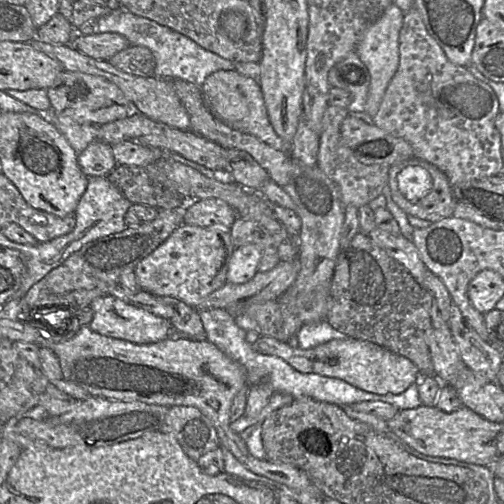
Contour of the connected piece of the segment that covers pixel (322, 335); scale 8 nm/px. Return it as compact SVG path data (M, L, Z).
M326 320L304 324L287 343L306 350L332 340L347 339L349 336L334 329Z

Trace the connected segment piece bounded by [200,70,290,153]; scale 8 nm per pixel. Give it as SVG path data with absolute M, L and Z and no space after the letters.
M220 70L209 75L200 89L208 109L219 121L233 129L254 135L277 150L290 153L290 144L275 132L270 123L258 80L243 76L234 70Z

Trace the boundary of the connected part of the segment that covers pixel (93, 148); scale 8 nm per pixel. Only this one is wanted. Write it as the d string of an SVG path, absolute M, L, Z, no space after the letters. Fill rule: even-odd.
M103 141L91 143L84 151L78 153L78 165L81 171L89 177L106 177L117 166L112 145Z

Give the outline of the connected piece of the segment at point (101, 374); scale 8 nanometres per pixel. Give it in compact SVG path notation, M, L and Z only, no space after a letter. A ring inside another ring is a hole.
M88 326L80 328L77 334L49 347L58 358L63 379L85 389L91 396L103 397L124 402L141 401L167 407L194 406L212 423L217 431L220 446L227 448L250 471L265 476L292 489L322 496L305 471L293 465L255 458L238 433L231 429L230 408L234 397L244 387L249 388L245 368L226 356L217 346L206 340L192 340L186 337L170 336L151 344L135 344L114 339L92 331Z

